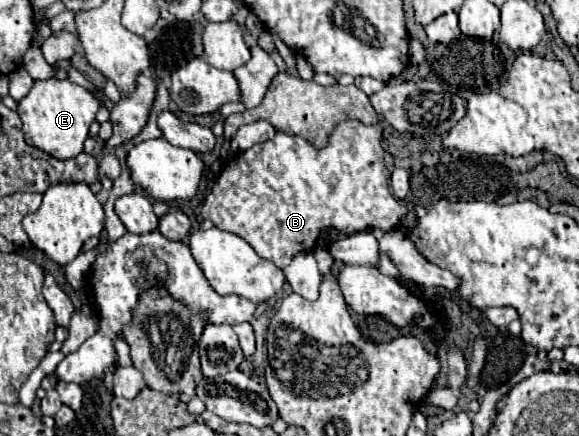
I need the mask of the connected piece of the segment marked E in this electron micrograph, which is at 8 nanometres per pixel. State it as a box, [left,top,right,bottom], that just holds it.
[17,80,99,160]

